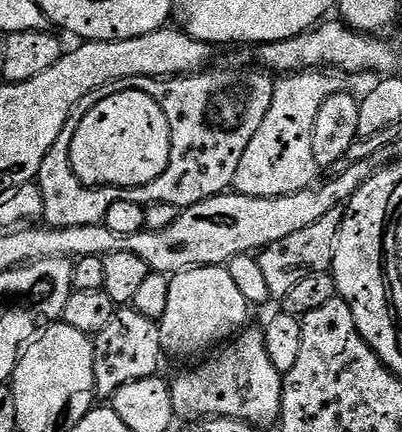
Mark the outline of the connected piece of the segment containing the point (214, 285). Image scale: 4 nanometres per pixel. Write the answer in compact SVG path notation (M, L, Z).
M194 266L190 270L179 270L170 278L168 308L164 308L164 316L158 322L162 353L174 358L205 355L247 329L250 313L250 303L244 300L240 288L236 288L226 266Z

